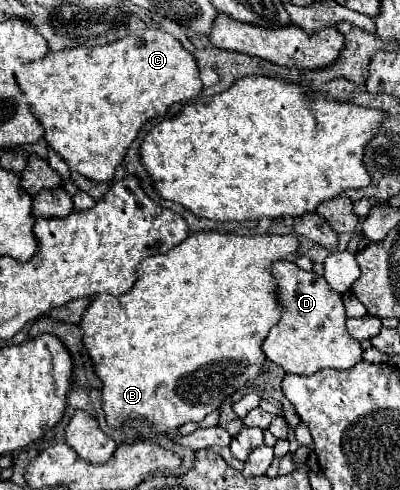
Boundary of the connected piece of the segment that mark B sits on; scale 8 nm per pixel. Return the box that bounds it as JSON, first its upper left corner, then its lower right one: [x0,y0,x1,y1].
[81,232,299,432]

